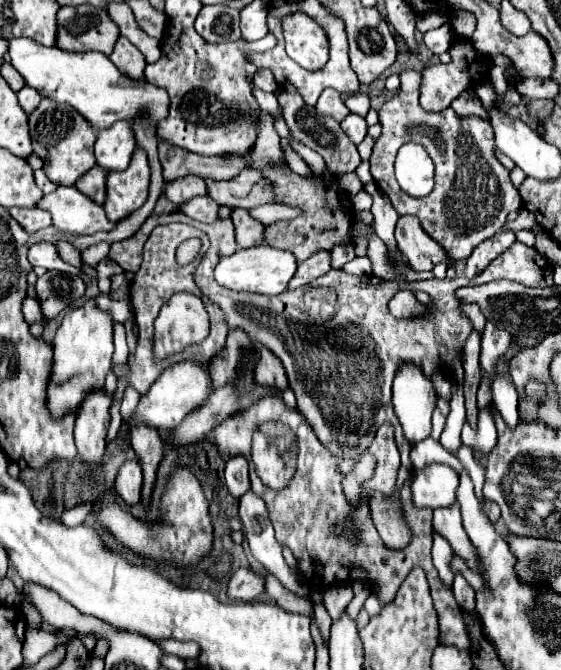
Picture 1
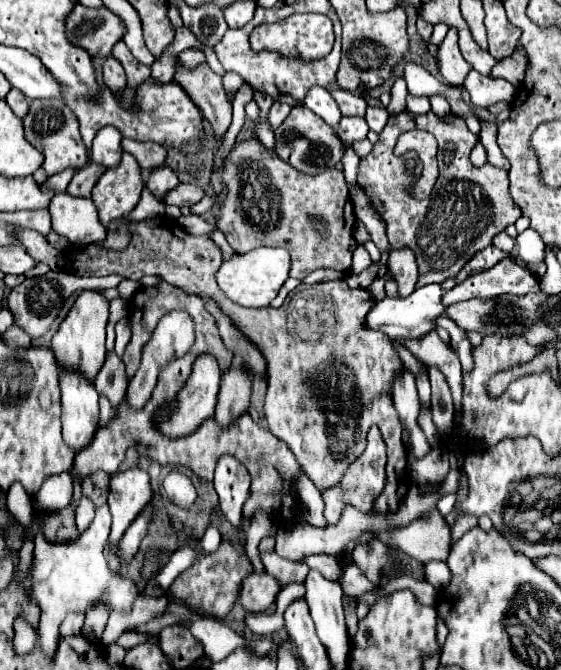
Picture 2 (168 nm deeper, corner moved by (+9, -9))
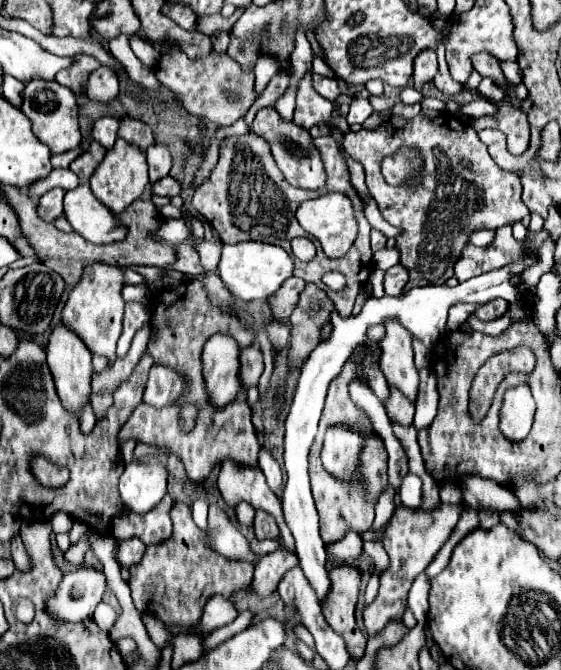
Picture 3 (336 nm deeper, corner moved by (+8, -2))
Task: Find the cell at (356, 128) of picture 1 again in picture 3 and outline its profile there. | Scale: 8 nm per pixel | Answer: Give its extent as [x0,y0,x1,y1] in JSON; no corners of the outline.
[346,97,374,125]

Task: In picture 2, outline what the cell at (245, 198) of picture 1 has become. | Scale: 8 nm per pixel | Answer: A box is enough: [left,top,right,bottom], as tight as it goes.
[165,184,205,208]

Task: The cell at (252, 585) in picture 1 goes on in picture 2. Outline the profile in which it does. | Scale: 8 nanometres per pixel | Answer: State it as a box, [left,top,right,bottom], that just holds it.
[237,572,281,612]

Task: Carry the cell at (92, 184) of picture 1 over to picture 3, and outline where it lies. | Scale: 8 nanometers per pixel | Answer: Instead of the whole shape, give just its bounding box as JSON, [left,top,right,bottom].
[70,141,106,179]

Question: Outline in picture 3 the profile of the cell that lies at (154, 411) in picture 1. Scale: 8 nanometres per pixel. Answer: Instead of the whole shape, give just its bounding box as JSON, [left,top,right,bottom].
[204,335,242,407]

